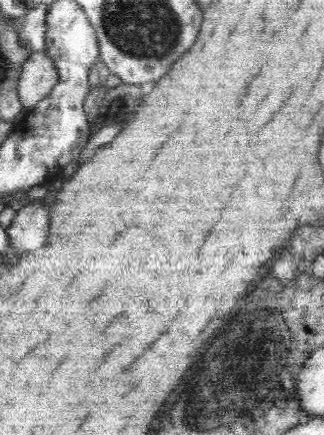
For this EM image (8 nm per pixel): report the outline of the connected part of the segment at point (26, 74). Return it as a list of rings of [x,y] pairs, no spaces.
[[[46,51],[31,53],[22,66],[18,82],[18,97],[22,101],[24,112],[49,97],[57,82],[55,65]]]

